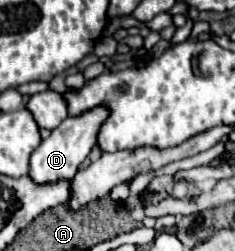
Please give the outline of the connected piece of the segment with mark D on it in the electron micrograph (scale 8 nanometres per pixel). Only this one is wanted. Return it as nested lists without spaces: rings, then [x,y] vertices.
[[[98,107],[92,109],[90,113],[84,113],[82,117],[68,117],[64,119],[56,129],[52,129],[50,137],[44,139],[30,155],[30,179],[36,185],[44,185],[44,183],[56,183],[56,181],[68,181],[70,177],[74,177],[74,173],[78,171],[78,165],[88,157],[90,149],[96,147],[96,133],[98,133],[98,125],[102,125],[102,121],[106,119],[106,109]]]

